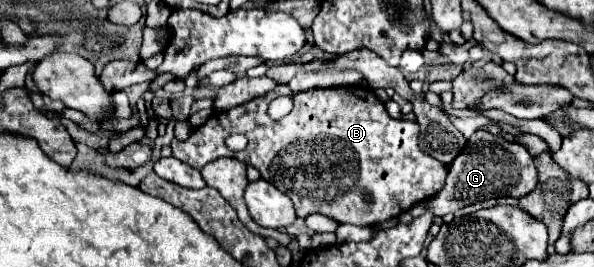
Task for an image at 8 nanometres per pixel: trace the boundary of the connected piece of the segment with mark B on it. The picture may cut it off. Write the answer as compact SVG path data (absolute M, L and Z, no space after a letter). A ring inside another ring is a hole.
M278 85L264 97L256 97L230 111L214 111L204 125L194 129L190 139L172 141L170 147L174 157L194 169L202 169L206 163L220 157L234 157L246 165L256 167L264 181L272 183L276 189L288 195L296 207L298 217L304 219L306 215L322 213L338 223L352 223L362 227L378 225L392 217L398 217L412 205L432 199L444 187L448 169L440 161L420 151L416 121L392 119L384 103L376 95L372 95L372 91L362 87L336 87L336 89L310 89L294 93L294 109L278 121L270 119L268 115L270 101L290 93L292 89L288 85ZM232 133L244 133L248 137L248 147L244 151L234 153L224 145L226 137L230 137ZM362 191L372 193L370 203L362 199Z

